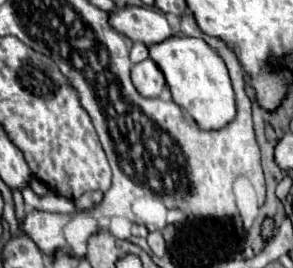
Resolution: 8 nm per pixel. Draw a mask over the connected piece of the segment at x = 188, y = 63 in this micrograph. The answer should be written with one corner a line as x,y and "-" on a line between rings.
174,36
150,46
150,58
164,72
172,98
182,106
202,130
220,130
236,118
236,100
224,60
202,38

